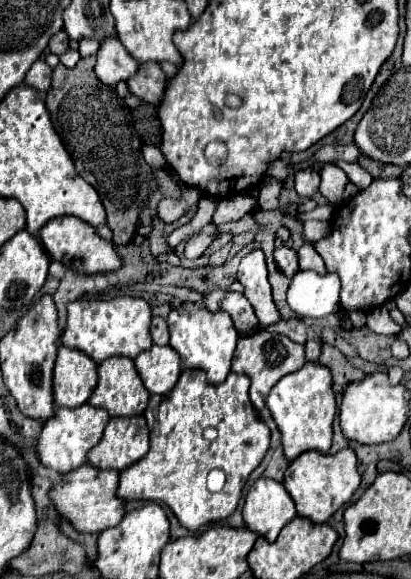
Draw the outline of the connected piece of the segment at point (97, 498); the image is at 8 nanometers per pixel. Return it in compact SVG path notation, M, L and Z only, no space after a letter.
M82 465L74 471L64 473L58 479L58 483L52 485L48 495L54 503L54 507L58 509L58 513L62 517L66 517L76 531L100 533L104 529L114 527L124 517L124 501L116 497L116 489L118 489L118 471L114 471L114 469L102 471L102 469L94 469L90 465Z

